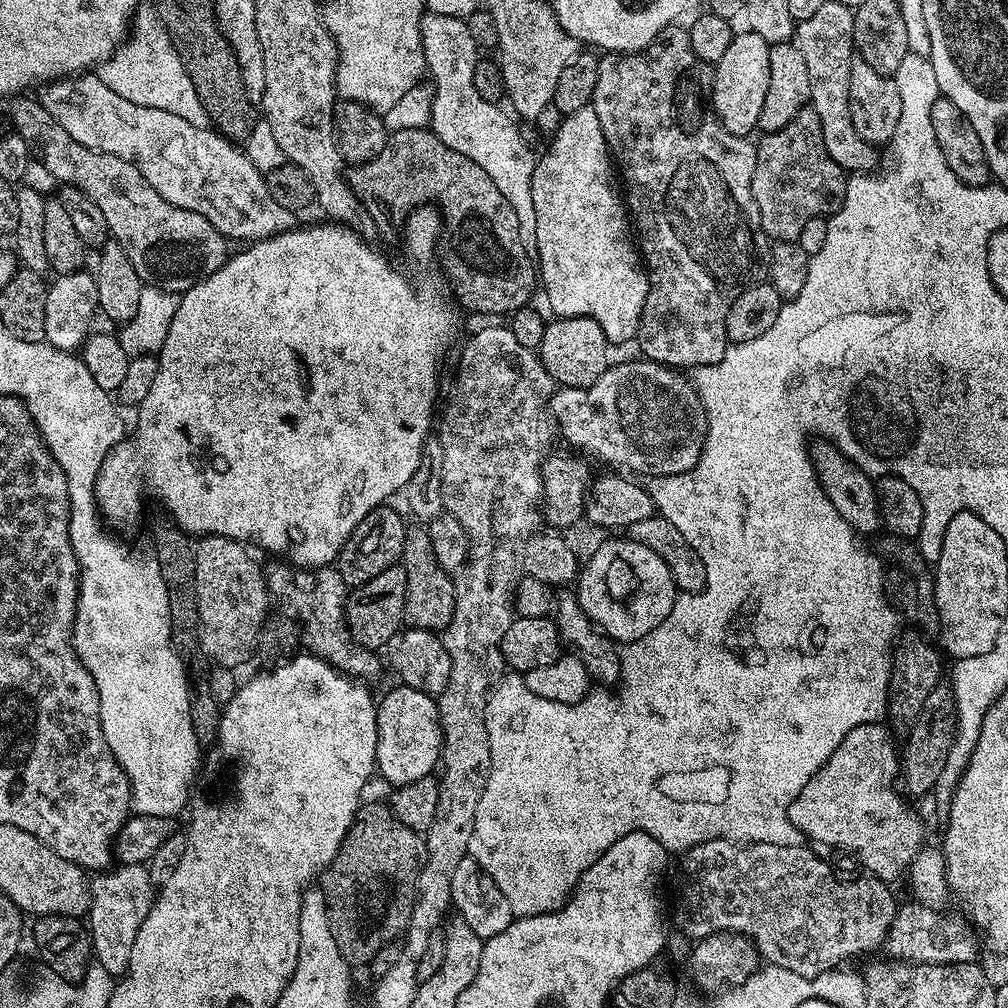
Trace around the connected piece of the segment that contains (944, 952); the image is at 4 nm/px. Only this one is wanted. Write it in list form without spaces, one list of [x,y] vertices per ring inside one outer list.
[[[913,900],[906,902],[897,907],[896,916],[888,928],[886,949],[888,948],[892,955],[889,957],[893,961],[914,964],[971,964],[977,959],[981,941],[963,915],[944,914]]]

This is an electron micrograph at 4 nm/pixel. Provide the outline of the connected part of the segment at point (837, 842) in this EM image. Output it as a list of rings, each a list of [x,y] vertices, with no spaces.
[[[880,722],[858,724],[851,728],[834,754],[830,754],[830,758],[817,767],[814,778],[810,778],[810,782],[802,786],[802,790],[788,807],[790,822],[794,822],[801,837],[808,839],[809,836],[832,848],[844,848],[840,850],[855,856],[865,869],[869,868],[867,871],[873,877],[885,882],[893,882],[899,876],[901,879],[907,873],[909,864],[922,847],[920,839],[924,836],[919,818],[900,801],[901,793],[892,789],[898,784],[901,757],[898,755],[898,744],[892,741],[891,735],[893,733]]]

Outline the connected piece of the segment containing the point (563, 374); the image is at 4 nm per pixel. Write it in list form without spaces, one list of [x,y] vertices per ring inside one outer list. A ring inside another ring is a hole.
[[[562,316],[549,319],[546,334],[538,349],[540,361],[557,385],[565,388],[589,388],[602,378],[610,366],[608,360],[610,345],[602,326],[589,316]]]

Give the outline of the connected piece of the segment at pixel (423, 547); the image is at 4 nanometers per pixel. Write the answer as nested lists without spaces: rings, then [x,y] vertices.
[[[406,527],[404,539],[404,555],[402,563],[406,570],[406,606],[404,619],[411,627],[424,628],[428,632],[443,633],[450,618],[454,614],[454,598],[456,585],[453,577],[442,566],[438,566],[438,558],[434,558],[434,550],[430,546],[427,527]]]

